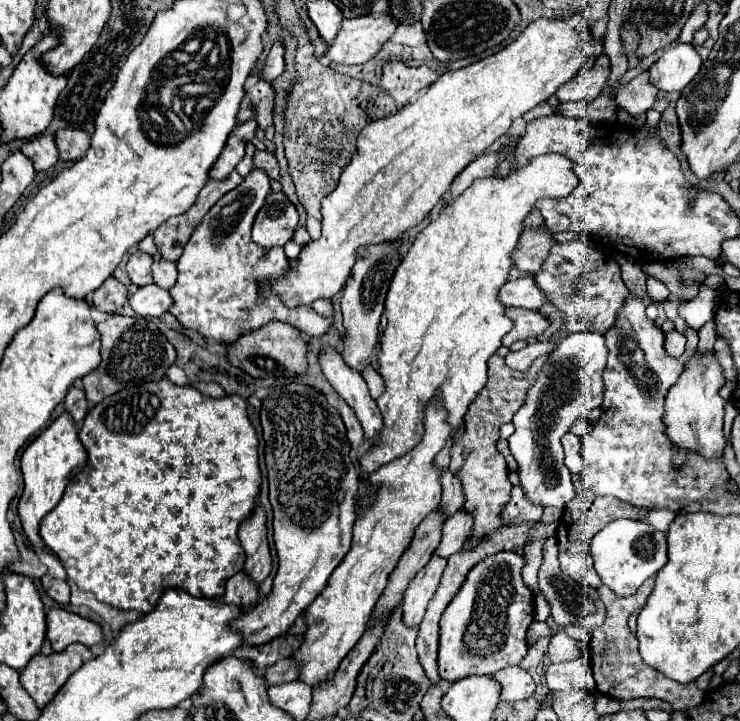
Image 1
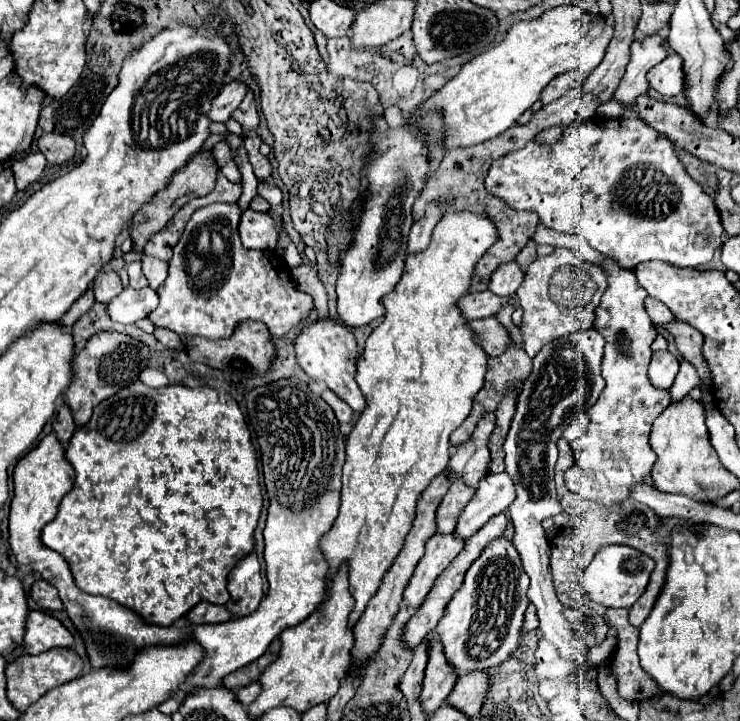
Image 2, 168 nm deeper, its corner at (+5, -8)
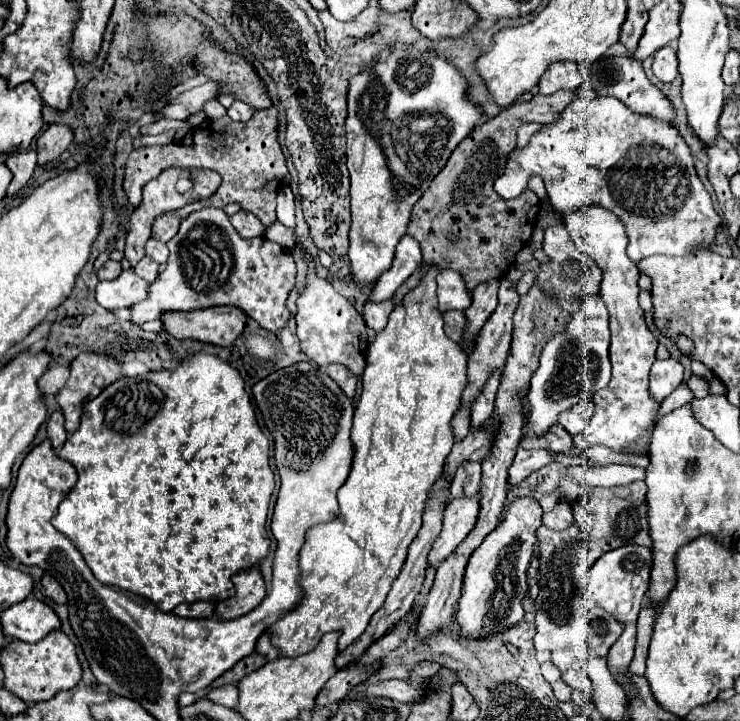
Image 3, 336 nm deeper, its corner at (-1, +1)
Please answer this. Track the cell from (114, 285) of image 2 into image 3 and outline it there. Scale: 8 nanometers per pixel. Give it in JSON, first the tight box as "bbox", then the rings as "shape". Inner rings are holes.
{"bbox":[97,260,123,280],"shape":[[[107,260],[101,268],[99,268],[99,272],[97,272],[97,276],[99,276],[99,280],[115,280],[119,274],[123,272],[123,268],[121,268],[121,262],[115,262],[115,260]]]}

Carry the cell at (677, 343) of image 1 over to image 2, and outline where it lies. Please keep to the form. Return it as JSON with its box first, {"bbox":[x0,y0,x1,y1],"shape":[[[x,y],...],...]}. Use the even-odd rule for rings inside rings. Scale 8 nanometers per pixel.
{"bbox":[649,351,679,389],"shape":[[[669,351],[655,353],[649,365],[649,379],[655,389],[669,389],[675,381],[675,375],[679,373],[679,361]]]}

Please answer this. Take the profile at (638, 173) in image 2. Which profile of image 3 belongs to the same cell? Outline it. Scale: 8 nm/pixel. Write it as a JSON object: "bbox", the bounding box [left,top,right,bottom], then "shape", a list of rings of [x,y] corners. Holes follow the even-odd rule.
{"bbox":[495,98,721,262],"shape":[[[577,98],[565,108],[557,122],[545,124],[525,148],[509,154],[505,172],[495,180],[495,192],[505,200],[519,198],[527,190],[531,176],[543,178],[549,202],[561,216],[577,212],[587,204],[597,204],[613,212],[625,226],[629,236],[627,254],[633,262],[653,254],[689,256],[701,248],[711,248],[721,224],[721,216],[713,208],[711,194],[695,172],[691,150],[677,128],[667,122],[657,122],[645,114],[631,112],[623,102],[617,102],[617,98]]]}

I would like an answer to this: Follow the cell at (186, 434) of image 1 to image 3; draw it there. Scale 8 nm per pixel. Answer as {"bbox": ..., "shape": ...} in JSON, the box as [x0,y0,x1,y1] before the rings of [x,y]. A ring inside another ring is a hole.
{"bbox":[51,352,275,612],"shape":[[[199,352],[189,360],[181,362],[175,370],[159,370],[145,376],[121,378],[113,382],[97,398],[85,404],[81,426],[63,444],[59,456],[77,468],[79,480],[75,488],[67,494],[67,498],[59,504],[59,510],[53,516],[51,524],[75,544],[75,548],[81,552],[87,566],[95,574],[95,578],[107,586],[117,586],[133,594],[145,596],[151,602],[155,602],[163,612],[173,612],[173,608],[183,602],[197,602],[197,600],[217,602],[231,598],[233,596],[231,576],[241,570],[257,566],[267,556],[269,550],[269,536],[265,532],[267,502],[271,500],[271,492],[275,488],[273,472],[269,468],[269,440],[257,426],[255,410],[243,388],[239,372],[229,364],[221,362],[217,356]]]}

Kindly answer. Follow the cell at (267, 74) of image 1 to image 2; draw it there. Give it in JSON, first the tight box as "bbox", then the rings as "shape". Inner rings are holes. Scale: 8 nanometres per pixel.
{"bbox":[209,81,247,123],"shape":[[[233,81],[233,83],[223,85],[223,89],[219,91],[219,95],[215,95],[215,99],[211,101],[209,119],[225,123],[231,117],[231,113],[239,107],[239,103],[243,101],[245,93],[247,93],[247,85],[245,83]]]}

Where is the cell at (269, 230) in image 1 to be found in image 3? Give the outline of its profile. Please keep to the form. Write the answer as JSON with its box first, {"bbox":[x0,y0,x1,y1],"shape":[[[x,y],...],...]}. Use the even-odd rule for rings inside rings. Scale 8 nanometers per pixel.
{"bbox":[231,210,265,238],"shape":[[[241,210],[237,214],[231,216],[231,224],[237,228],[237,232],[243,236],[243,238],[255,238],[255,236],[265,236],[265,226],[261,224],[261,220],[253,214],[253,212],[247,212],[247,210]]]}

